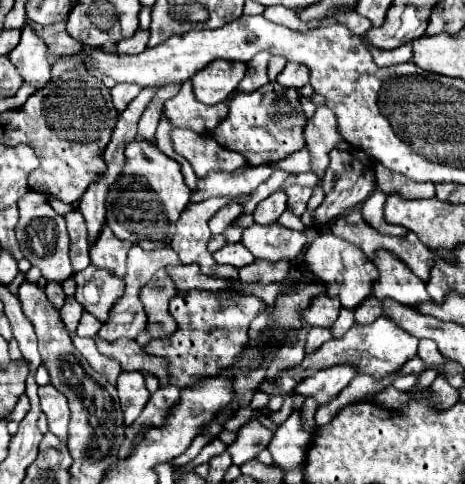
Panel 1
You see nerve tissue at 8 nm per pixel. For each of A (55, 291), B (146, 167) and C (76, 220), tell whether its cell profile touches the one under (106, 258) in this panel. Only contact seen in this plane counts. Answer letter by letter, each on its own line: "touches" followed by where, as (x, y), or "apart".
A: apart
B: touches (115, 234)
C: touches (88, 254)

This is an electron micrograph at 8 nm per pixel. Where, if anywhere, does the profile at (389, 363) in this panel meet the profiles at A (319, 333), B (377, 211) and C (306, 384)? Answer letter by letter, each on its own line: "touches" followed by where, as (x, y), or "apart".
A: touches (320, 346)
B: apart
C: touches (326, 368)

